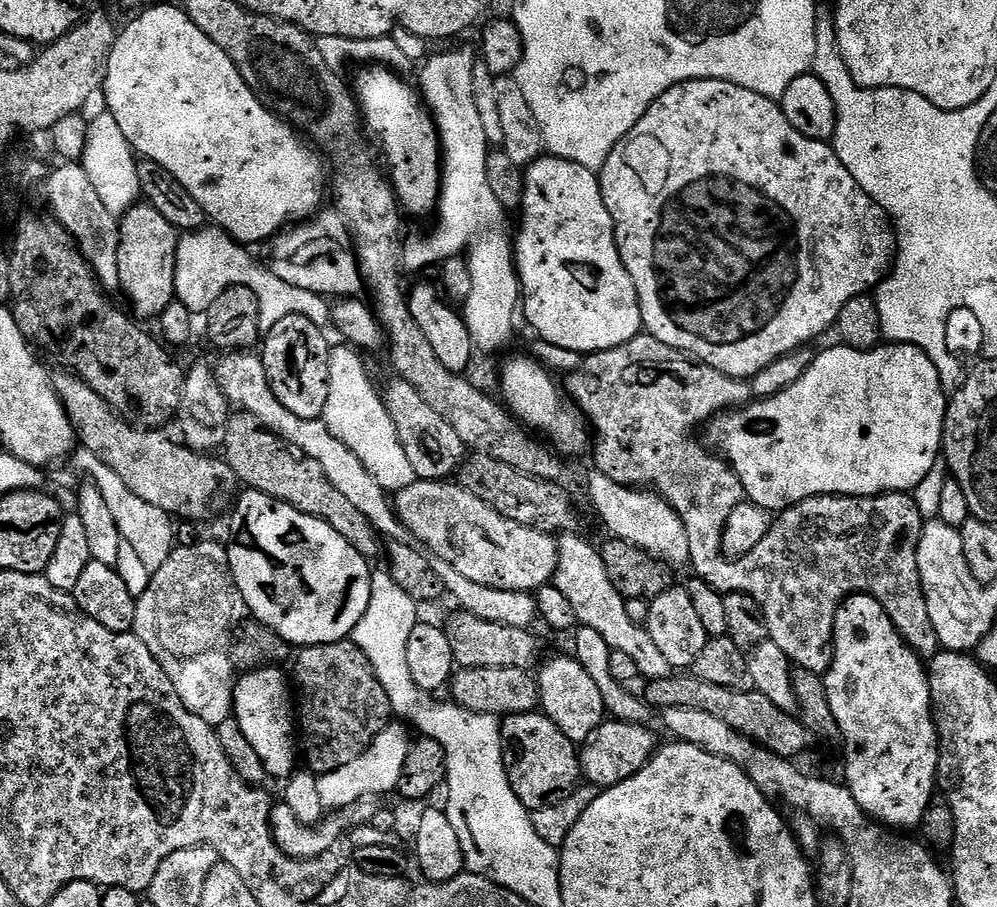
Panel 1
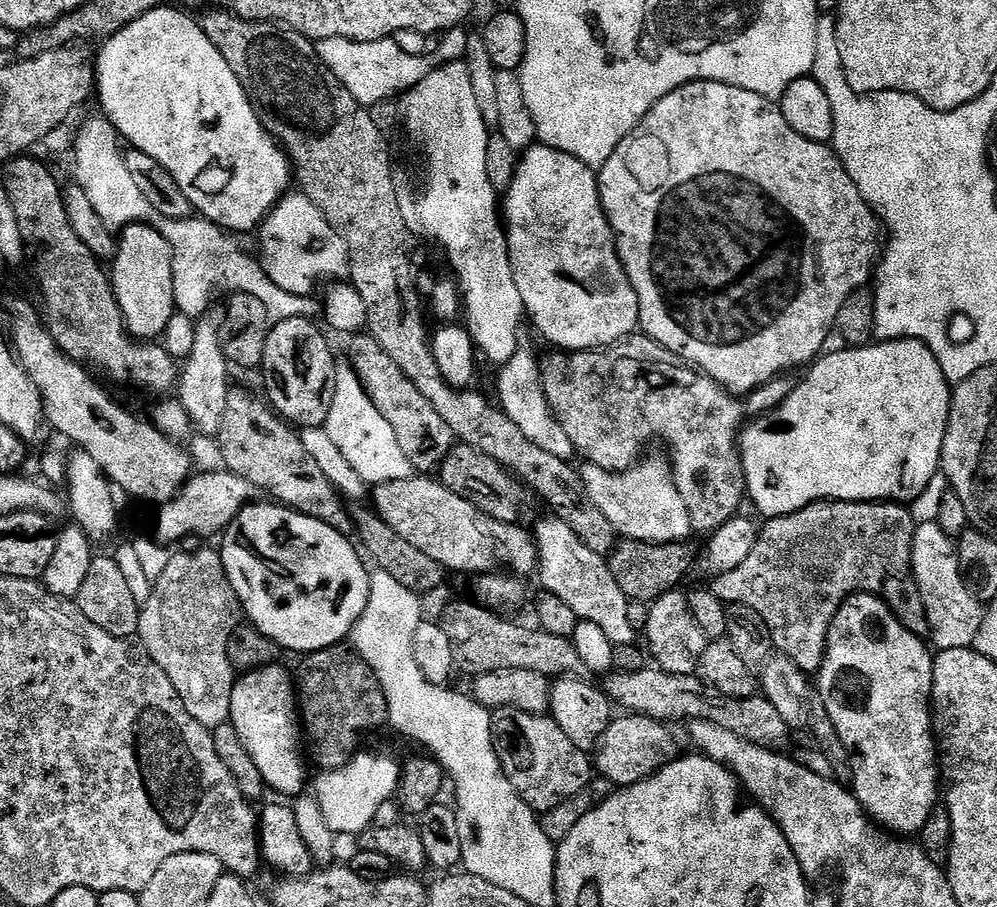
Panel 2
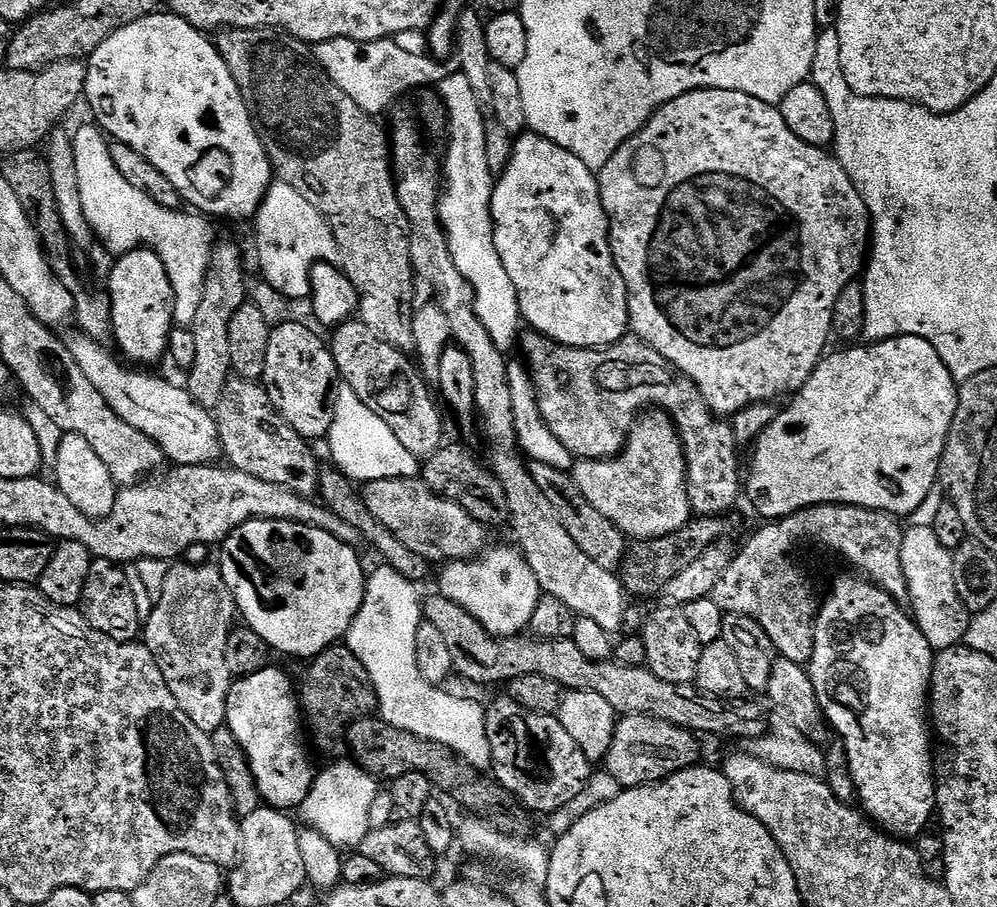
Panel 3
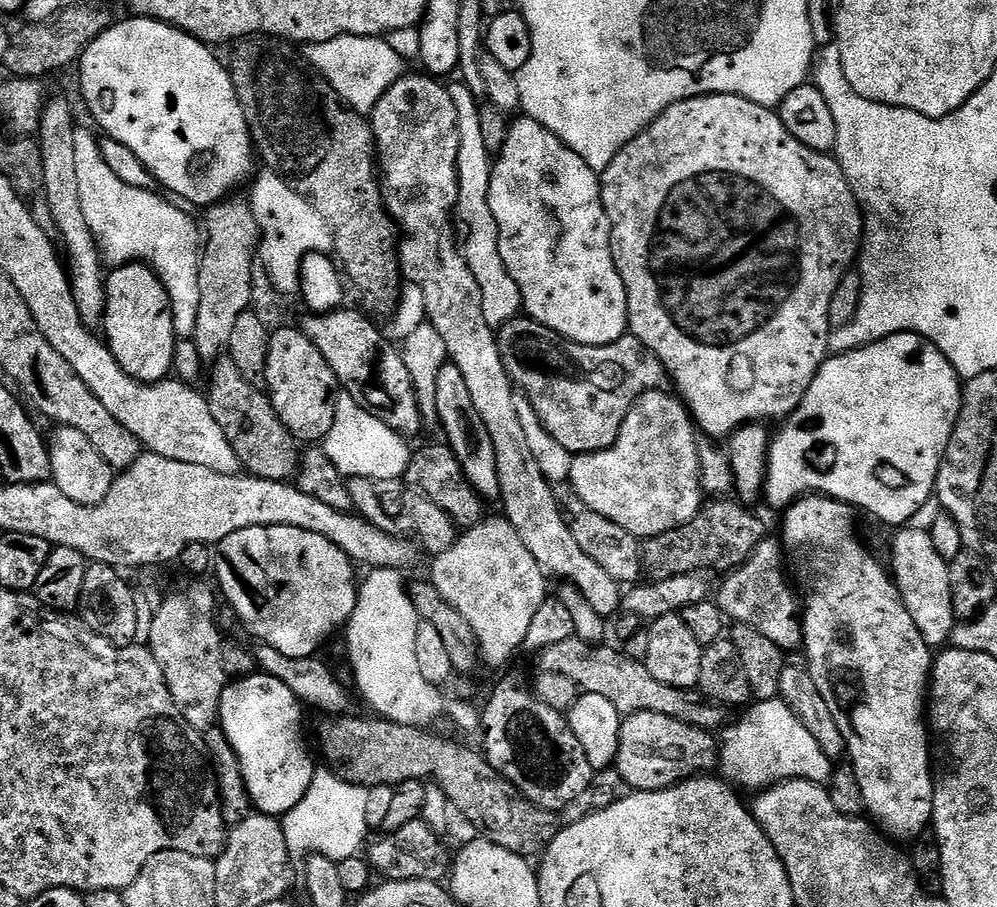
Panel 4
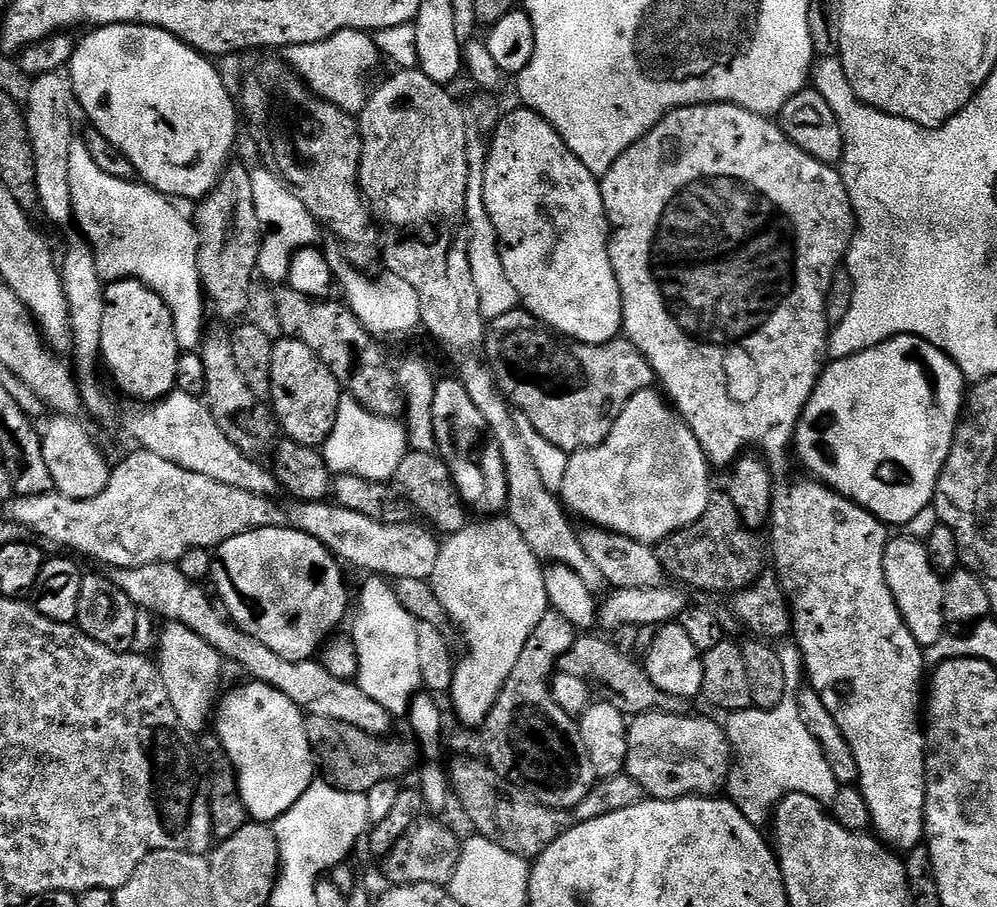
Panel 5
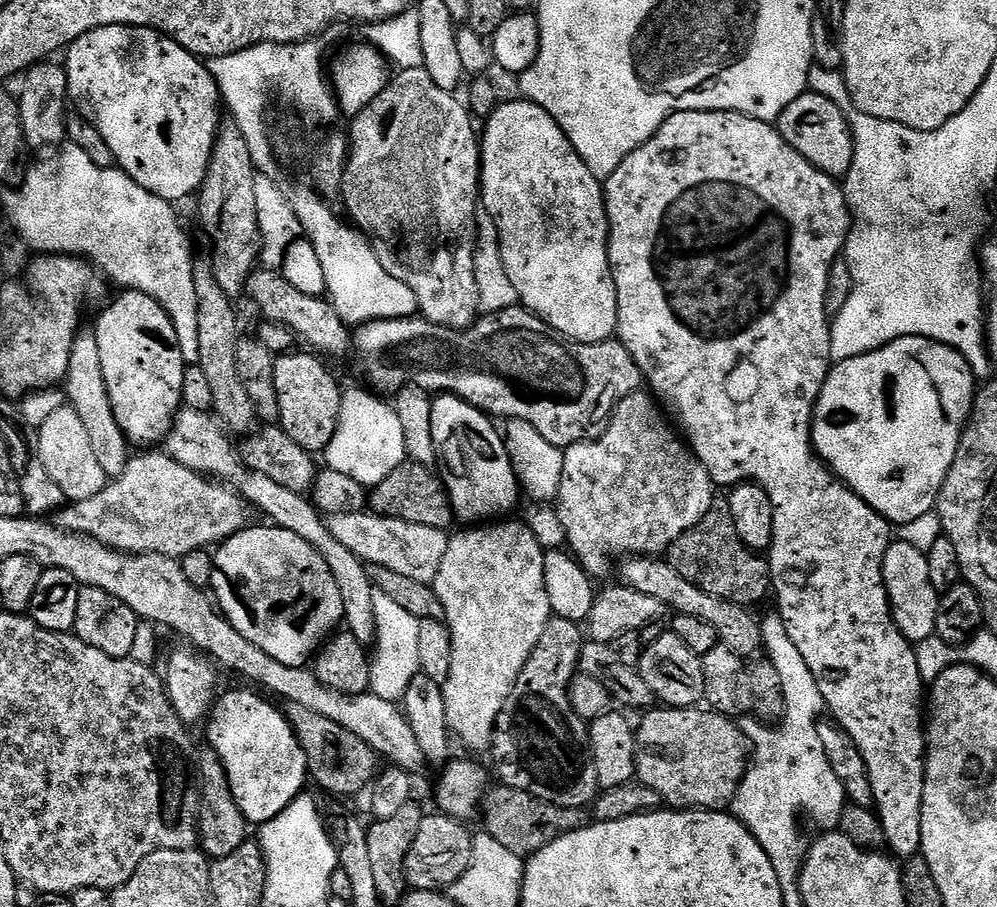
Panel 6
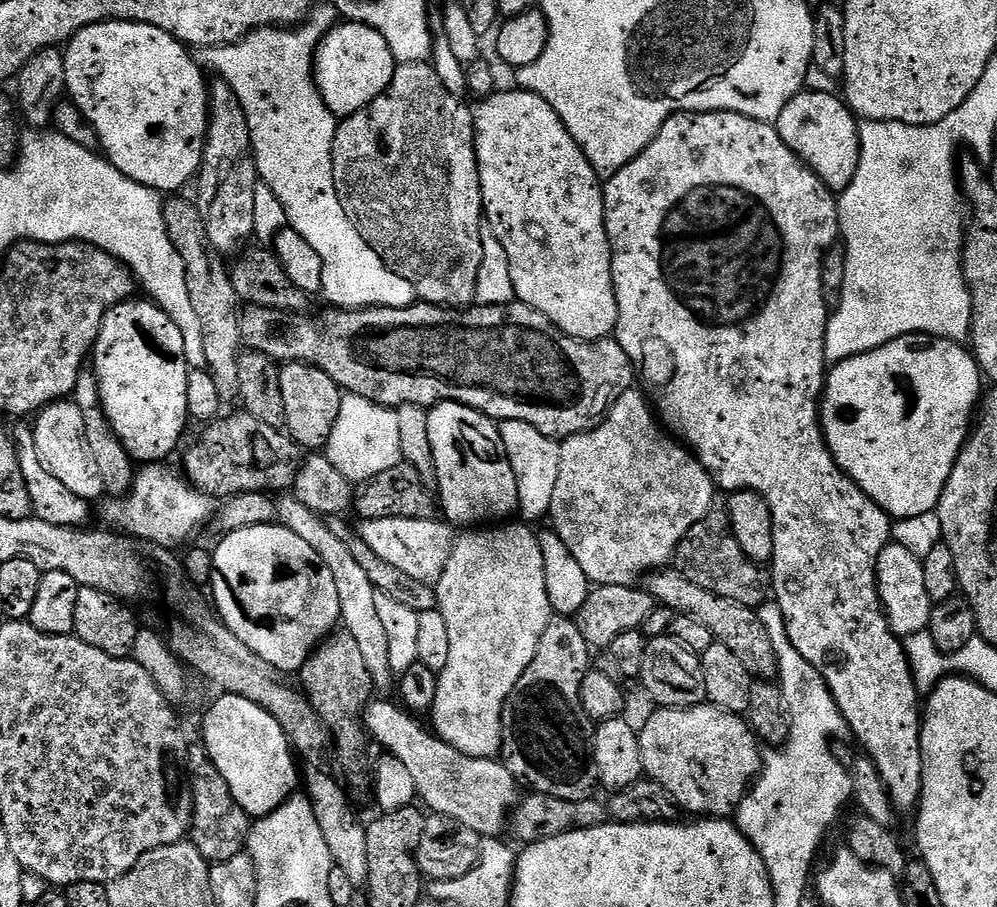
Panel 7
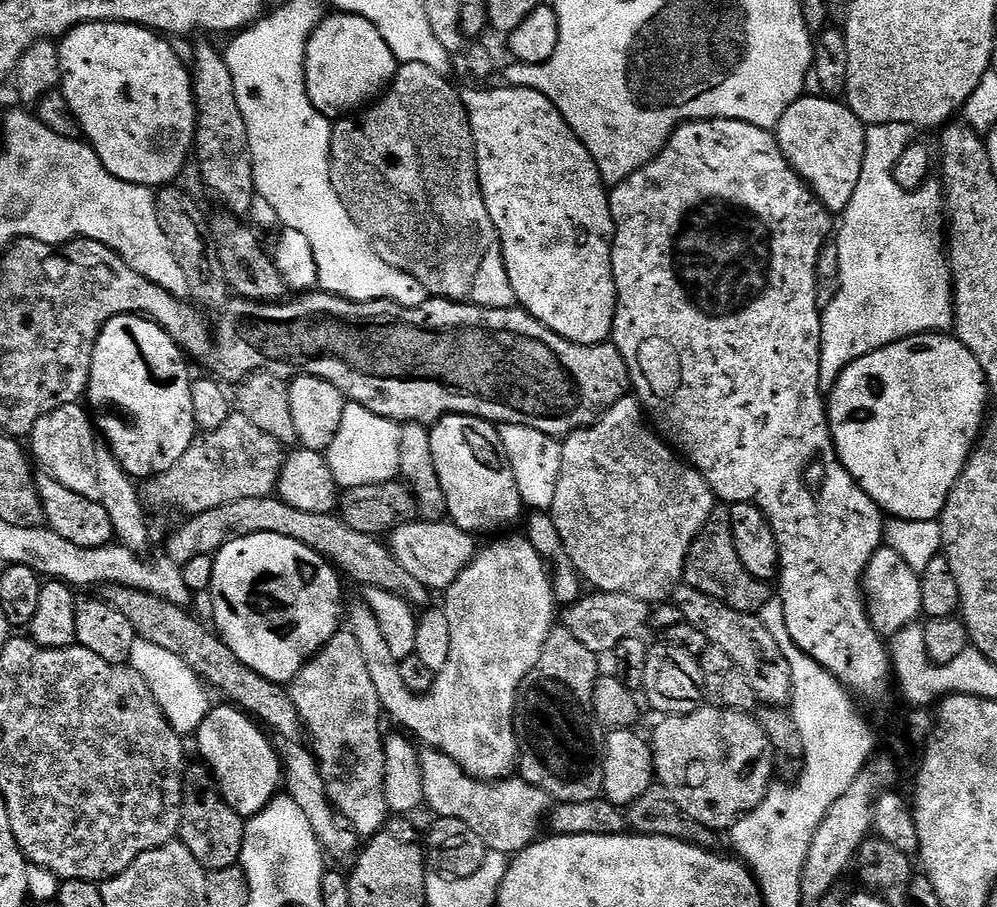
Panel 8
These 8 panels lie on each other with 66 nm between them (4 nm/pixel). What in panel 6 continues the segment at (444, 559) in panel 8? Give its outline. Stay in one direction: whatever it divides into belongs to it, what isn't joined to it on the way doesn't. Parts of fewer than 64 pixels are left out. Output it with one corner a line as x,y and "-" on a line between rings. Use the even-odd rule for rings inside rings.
371,510
355,512
354,514
334,514
327,517
326,523
330,534
350,550
365,565
377,564
386,570
394,570
394,574
403,574
405,578
414,578
414,582
432,584
438,574
438,566
442,566
442,557
446,554
446,546
450,539
445,530
434,530
434,526
418,526
414,522
396,520
393,516
378,516

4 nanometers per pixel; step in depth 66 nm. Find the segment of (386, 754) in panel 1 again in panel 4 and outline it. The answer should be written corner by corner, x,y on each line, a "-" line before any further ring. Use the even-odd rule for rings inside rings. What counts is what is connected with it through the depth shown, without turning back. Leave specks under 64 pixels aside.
313,771
310,790
306,790
302,802
298,802
298,806
294,806
294,810
290,810
282,818
286,842
293,857
307,858
319,854
339,862
361,855
365,847
364,839
370,835
366,822
368,789
360,784
348,783
335,771
327,771

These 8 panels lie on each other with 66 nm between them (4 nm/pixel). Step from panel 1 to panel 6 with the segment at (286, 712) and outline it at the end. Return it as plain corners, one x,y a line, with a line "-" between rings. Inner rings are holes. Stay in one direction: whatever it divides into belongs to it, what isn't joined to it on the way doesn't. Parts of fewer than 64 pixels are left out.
244,688
238,689
237,692
228,692
225,696
223,693
213,704
206,720
206,725
208,724
206,740
212,745
218,758
222,758
222,766
226,770
232,793
242,814
248,819
249,825
259,826
278,818
278,814
282,814
282,810
286,810
286,806
290,806
290,802
294,802
294,798
305,791
304,783
309,783
310,777
308,759
287,716
279,707
275,708
271,704
273,701
265,698
259,691

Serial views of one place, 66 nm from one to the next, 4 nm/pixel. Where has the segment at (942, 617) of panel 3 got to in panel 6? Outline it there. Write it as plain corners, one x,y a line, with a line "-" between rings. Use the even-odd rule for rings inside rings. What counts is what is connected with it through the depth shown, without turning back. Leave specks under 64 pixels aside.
903,538
893,542
884,555
884,585
888,591
888,601
892,607
893,623
898,626
898,630
902,630
902,634
907,640
911,640
913,645
918,645
926,638
936,635
941,593
936,592
934,582
930,582
930,566
926,566
925,549
910,546

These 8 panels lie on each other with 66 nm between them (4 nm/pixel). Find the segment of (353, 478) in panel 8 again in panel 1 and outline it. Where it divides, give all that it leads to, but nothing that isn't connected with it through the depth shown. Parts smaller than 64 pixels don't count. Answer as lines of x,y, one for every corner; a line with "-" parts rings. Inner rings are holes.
334,358
330,362
330,398
326,398
322,419
330,434
358,454
358,460
370,474
374,474
374,482
389,494
406,490
406,486
417,480
414,466
410,466
406,450
402,450
396,423
390,418
383,395
379,391
376,393
368,377
368,368
362,361

